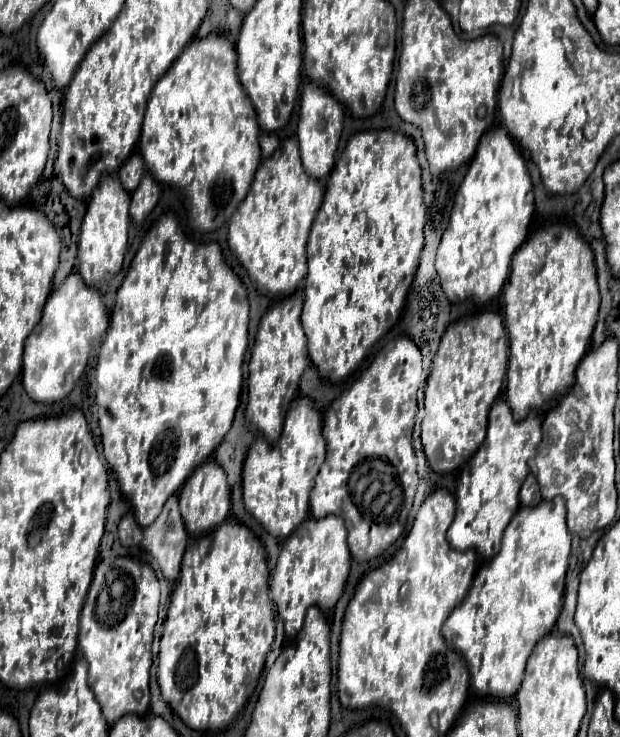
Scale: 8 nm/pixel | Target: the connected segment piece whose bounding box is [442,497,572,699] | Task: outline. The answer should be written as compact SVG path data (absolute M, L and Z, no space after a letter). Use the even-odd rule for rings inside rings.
M562 497L542 501L536 507L518 509L504 531L500 553L478 569L466 601L462 601L462 605L458 605L442 625L444 641L466 661L470 671L470 687L474 693L494 699L508 699L518 693L526 661L534 645L554 629L560 615L570 543L572 535L566 525L566 501Z

